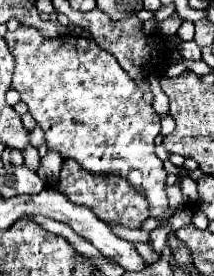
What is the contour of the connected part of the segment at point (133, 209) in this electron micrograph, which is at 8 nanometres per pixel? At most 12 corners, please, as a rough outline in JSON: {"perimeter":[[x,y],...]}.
{"perimeter":[[63,159],[53,189],[111,227],[141,229],[147,199],[123,177]]}

